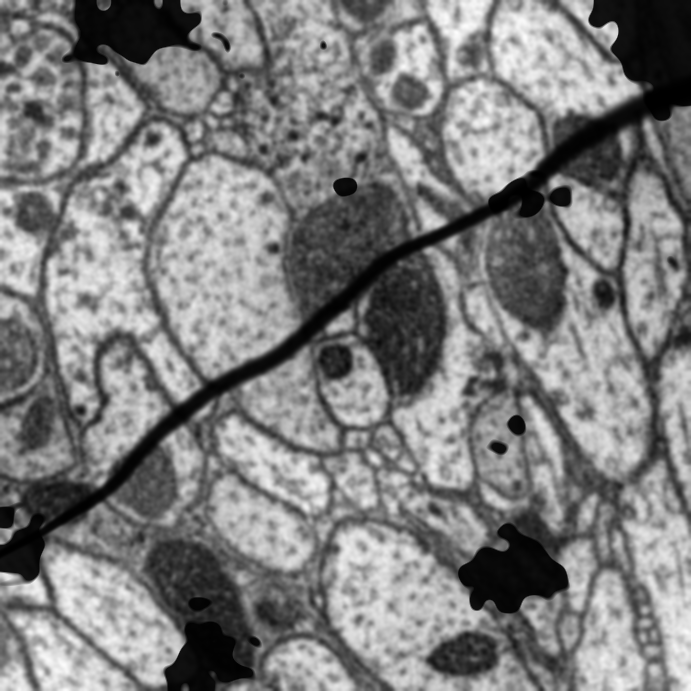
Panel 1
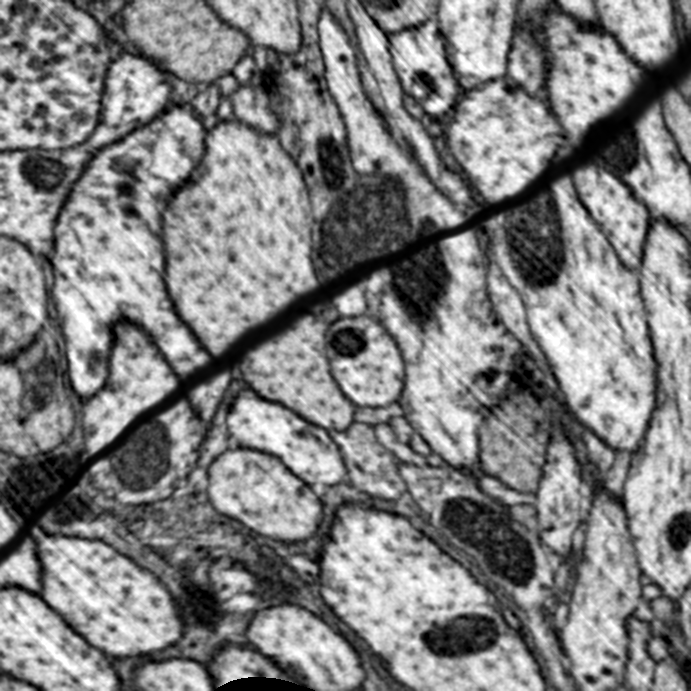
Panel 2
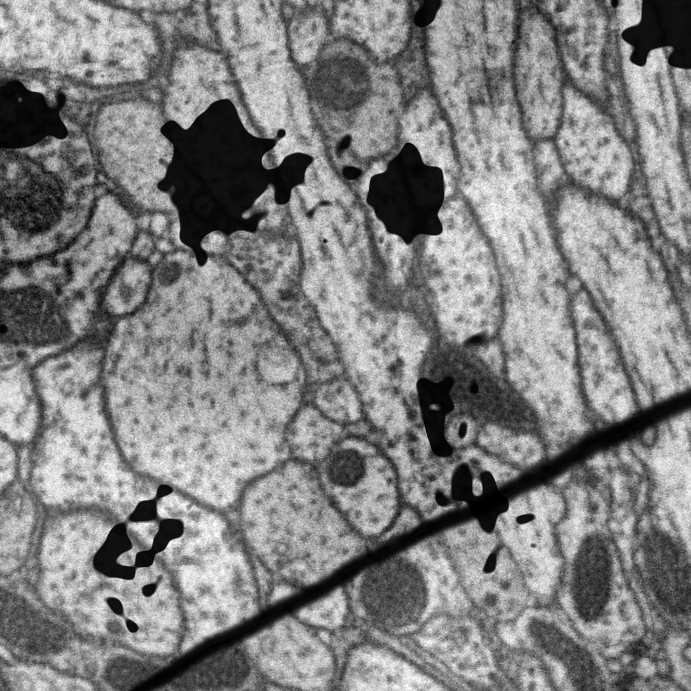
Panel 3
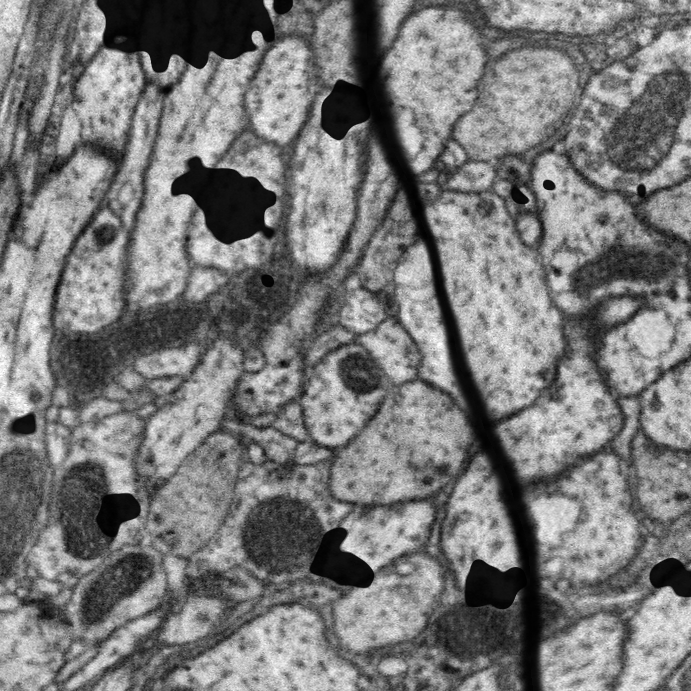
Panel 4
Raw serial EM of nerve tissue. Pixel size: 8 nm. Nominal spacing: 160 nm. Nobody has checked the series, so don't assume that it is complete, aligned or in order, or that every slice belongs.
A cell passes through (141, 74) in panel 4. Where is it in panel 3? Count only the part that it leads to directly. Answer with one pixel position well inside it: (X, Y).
(595, 155)

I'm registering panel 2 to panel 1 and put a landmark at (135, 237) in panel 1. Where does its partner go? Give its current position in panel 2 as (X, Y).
(150, 198)

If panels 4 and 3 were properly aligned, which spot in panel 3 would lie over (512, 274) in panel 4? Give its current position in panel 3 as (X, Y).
(148, 341)

